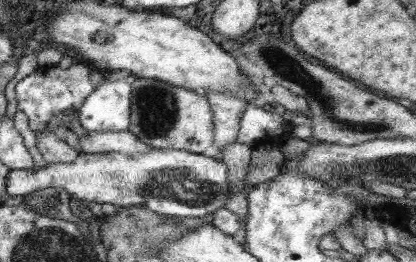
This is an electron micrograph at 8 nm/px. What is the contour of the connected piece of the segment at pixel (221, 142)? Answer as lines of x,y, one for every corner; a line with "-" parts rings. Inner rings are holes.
208,91
205,95
210,103
214,123
214,159
220,160
230,141
237,139
242,114
248,103
236,95
224,95

